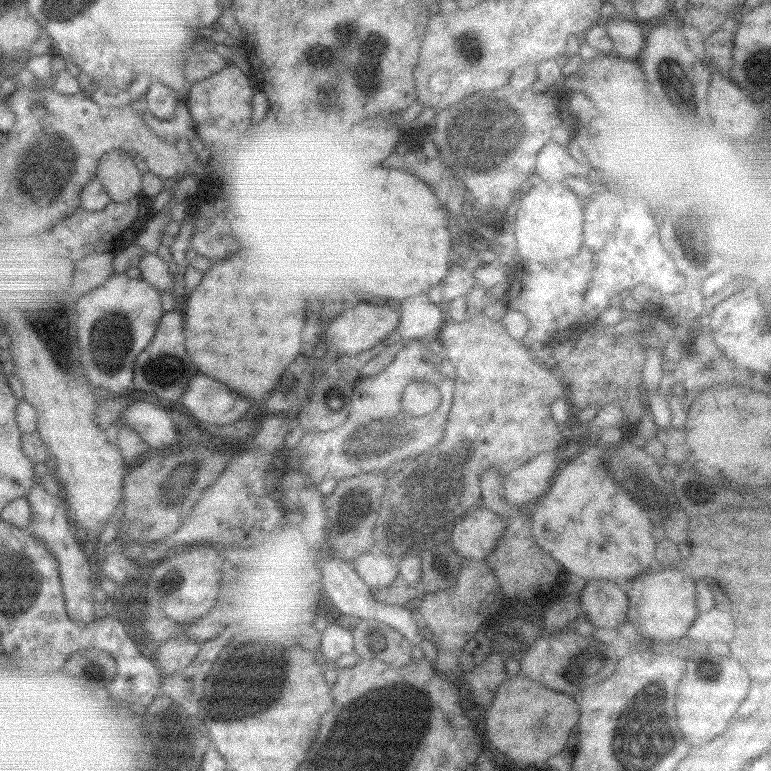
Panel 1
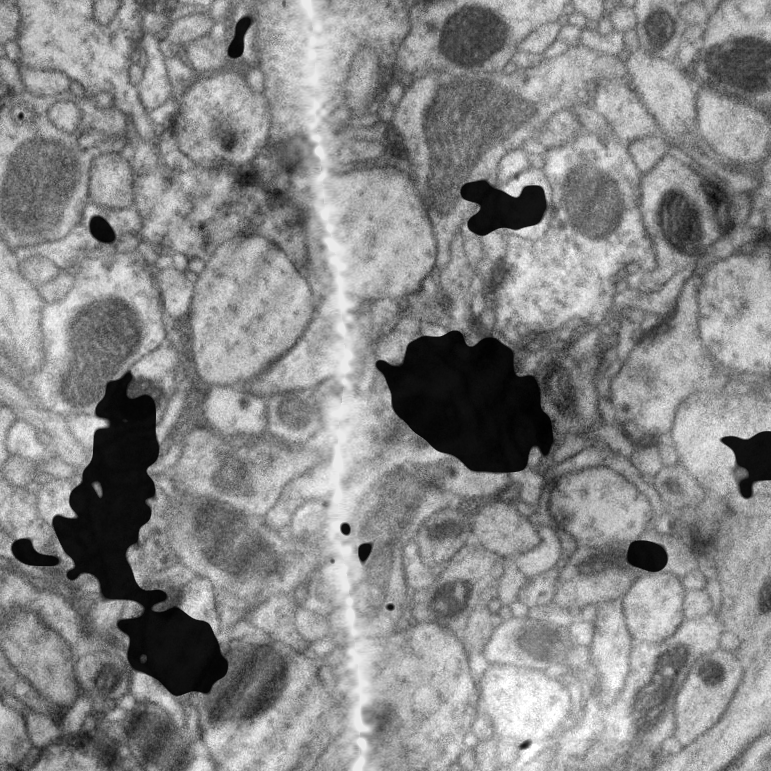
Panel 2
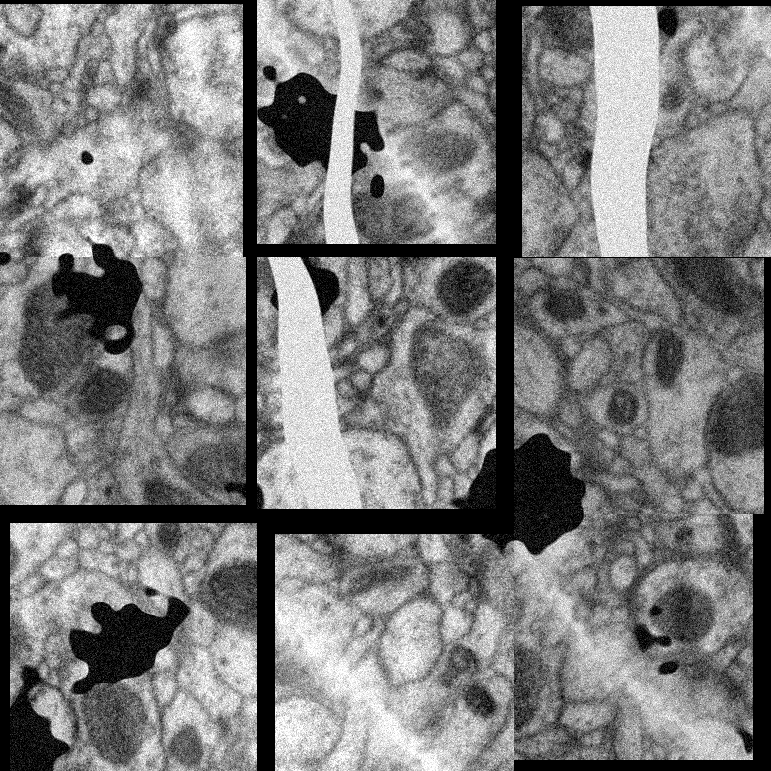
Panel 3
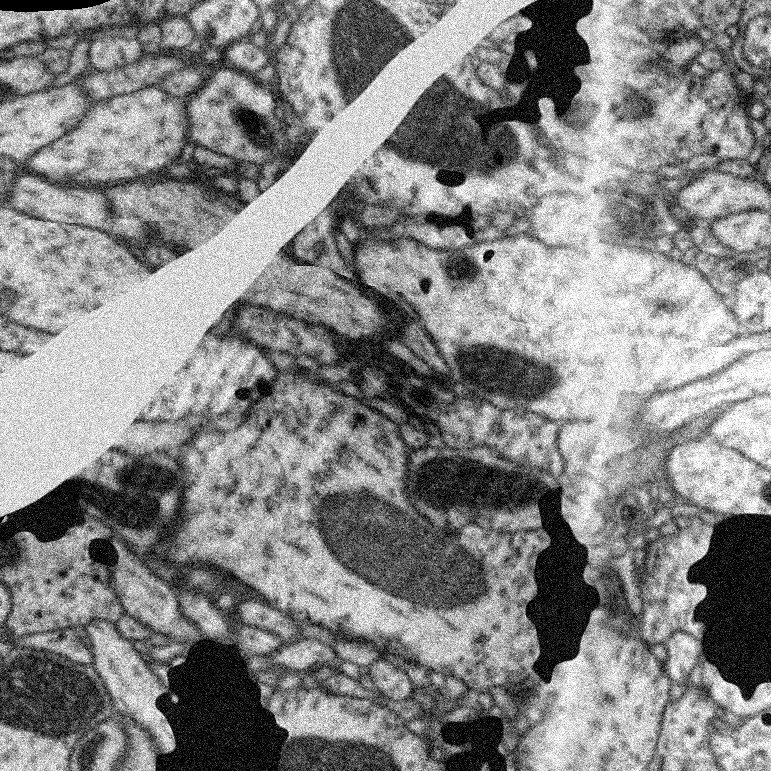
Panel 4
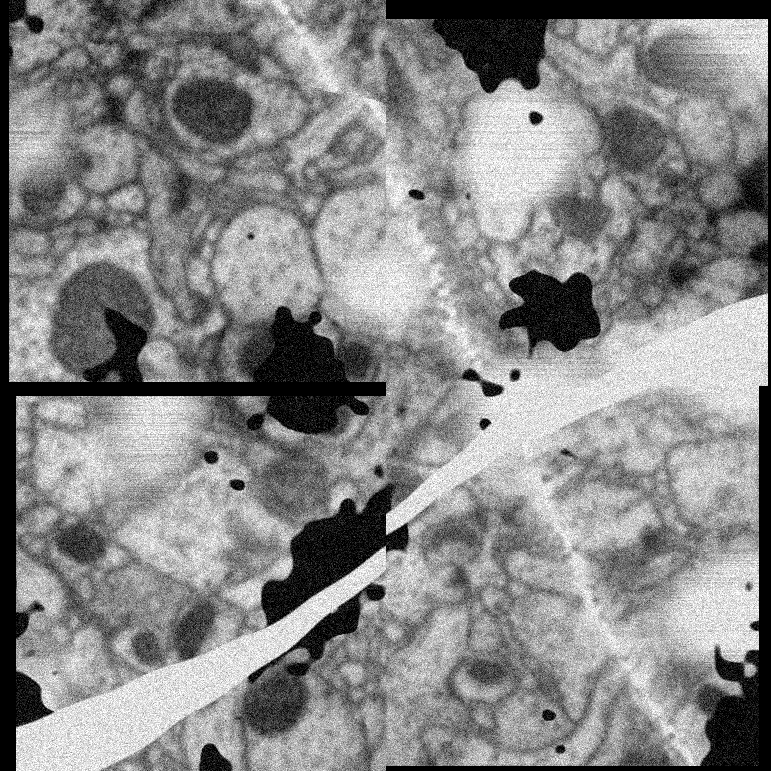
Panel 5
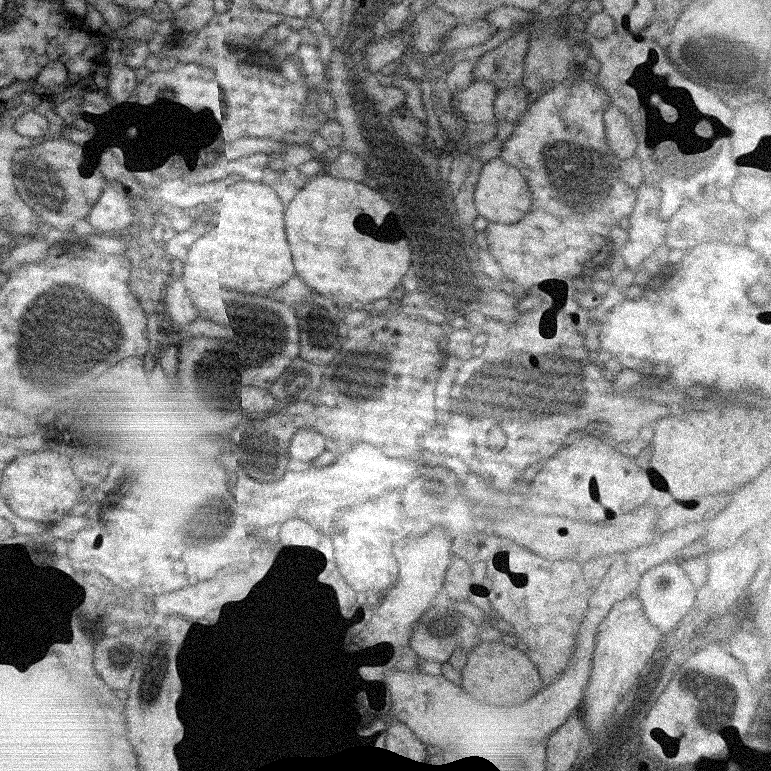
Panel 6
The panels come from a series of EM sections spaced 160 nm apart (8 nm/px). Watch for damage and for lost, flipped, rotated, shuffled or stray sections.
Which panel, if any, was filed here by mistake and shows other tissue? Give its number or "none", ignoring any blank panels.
4

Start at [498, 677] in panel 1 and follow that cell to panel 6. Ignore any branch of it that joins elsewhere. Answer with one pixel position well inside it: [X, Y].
[458, 583]

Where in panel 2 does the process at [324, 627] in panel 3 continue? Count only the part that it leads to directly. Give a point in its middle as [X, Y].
[540, 591]

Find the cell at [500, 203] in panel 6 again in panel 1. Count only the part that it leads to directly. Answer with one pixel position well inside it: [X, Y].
[550, 224]

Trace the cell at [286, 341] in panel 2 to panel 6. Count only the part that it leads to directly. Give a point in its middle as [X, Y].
[237, 238]

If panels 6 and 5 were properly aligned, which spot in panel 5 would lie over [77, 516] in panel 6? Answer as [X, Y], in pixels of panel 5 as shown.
[104, 500]

